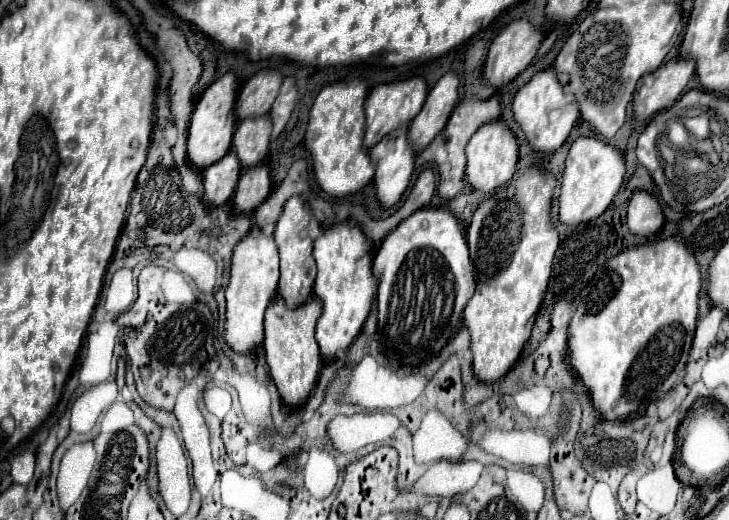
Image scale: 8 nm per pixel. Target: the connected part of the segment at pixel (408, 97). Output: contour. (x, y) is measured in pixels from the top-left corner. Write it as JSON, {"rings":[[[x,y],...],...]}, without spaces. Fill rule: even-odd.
{"rings":[[[410,77],[404,81],[392,81],[392,83],[382,83],[376,85],[364,105],[364,113],[366,113],[366,137],[364,137],[364,147],[372,147],[376,145],[384,135],[388,135],[392,129],[400,127],[400,125],[408,125],[418,111],[424,105],[428,87],[426,81],[422,77]]]}

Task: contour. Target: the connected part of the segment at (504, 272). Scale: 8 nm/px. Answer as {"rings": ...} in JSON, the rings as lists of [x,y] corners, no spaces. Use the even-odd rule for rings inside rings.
{"rings":[[[528,167],[516,181],[510,183],[512,191],[504,199],[486,199],[478,205],[472,223],[468,227],[468,249],[470,249],[470,263],[474,267],[474,279],[476,279],[476,291],[472,299],[464,307],[464,325],[470,331],[472,345],[470,351],[474,355],[472,369],[478,379],[482,381],[496,381],[518,359],[524,343],[530,337],[532,331],[532,319],[536,317],[540,303],[544,299],[554,253],[558,249],[558,231],[552,223],[550,211],[552,211],[552,193],[556,187],[556,177],[552,173],[546,173],[538,167]]]}

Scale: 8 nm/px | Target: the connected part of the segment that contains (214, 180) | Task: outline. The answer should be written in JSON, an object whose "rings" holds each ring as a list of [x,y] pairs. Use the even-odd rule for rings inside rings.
{"rings":[[[228,151],[220,161],[206,167],[202,171],[202,177],[204,177],[204,201],[214,203],[214,205],[230,201],[230,197],[232,197],[232,193],[236,189],[240,171],[242,171],[242,165],[240,165],[234,151]]]}

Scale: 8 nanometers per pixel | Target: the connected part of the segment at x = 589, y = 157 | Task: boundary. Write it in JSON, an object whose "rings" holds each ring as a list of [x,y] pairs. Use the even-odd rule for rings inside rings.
{"rings":[[[590,135],[578,137],[570,147],[570,153],[566,157],[566,169],[562,175],[560,209],[558,209],[560,221],[566,225],[578,225],[600,217],[612,203],[614,195],[618,193],[624,181],[624,173],[626,173],[624,153],[618,147],[610,143],[600,143],[598,137]]]}

